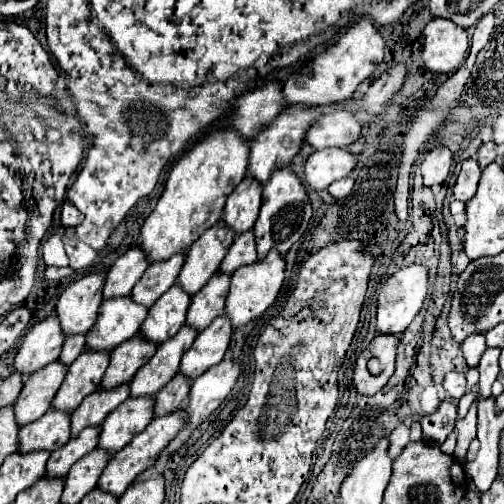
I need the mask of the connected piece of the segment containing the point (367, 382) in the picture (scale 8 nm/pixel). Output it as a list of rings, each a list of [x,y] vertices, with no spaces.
[[[376,334],[368,348],[360,354],[354,368],[354,386],[358,392],[376,394],[394,372],[394,358],[400,338]]]

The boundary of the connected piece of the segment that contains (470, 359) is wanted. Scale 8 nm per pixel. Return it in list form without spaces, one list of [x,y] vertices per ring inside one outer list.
[[[476,332],[474,336],[468,336],[462,342],[462,352],[464,352],[464,358],[466,358],[468,366],[478,364],[484,350],[486,350],[486,332]]]

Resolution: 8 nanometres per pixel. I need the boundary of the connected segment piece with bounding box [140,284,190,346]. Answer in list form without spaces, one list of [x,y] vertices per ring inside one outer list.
[[[174,284],[156,304],[148,310],[148,316],[140,328],[144,340],[160,346],[168,338],[172,338],[186,320],[186,310],[190,306],[190,296],[182,292],[178,284]]]

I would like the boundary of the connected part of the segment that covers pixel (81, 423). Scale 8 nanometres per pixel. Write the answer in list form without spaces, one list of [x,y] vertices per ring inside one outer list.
[[[128,384],[114,390],[98,390],[90,394],[74,412],[70,420],[70,438],[76,438],[88,426],[100,426],[102,420],[128,398]]]

